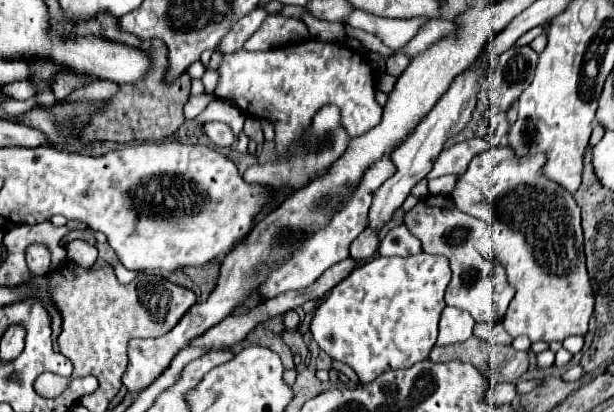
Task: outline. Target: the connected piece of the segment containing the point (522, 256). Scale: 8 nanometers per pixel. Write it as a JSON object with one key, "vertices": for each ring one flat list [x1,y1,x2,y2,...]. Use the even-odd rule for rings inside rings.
{"vertices":[[493,147,471,159,451,193,461,211,497,227,499,235,493,239,501,251,495,251,495,259,505,265,509,283,517,291,503,323,509,335,527,335,533,343,551,343,563,341,569,335,585,335,595,299,585,269,579,205,569,191,543,175,545,161,545,153,517,157,511,147],[507,191,509,229,499,229]]}

